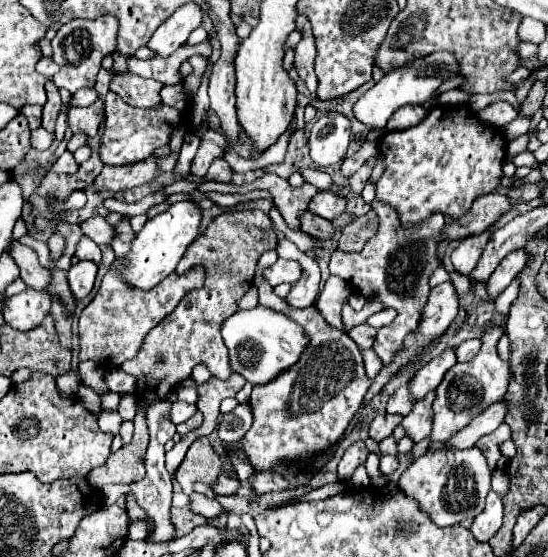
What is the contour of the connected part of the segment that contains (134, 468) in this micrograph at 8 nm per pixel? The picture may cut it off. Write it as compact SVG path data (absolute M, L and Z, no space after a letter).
M141 408L137 410L137 416L135 416L133 423L134 435L131 444L113 452L103 466L99 466L99 468L95 468L93 472L87 474L87 480L89 480L91 486L101 489L111 482L129 484L129 482L143 480L145 466L141 462L143 462L143 456L145 456L145 448L149 444L145 410L143 412L141 412Z

